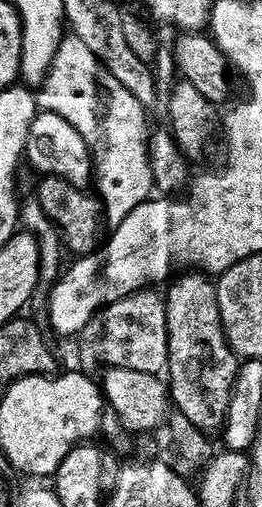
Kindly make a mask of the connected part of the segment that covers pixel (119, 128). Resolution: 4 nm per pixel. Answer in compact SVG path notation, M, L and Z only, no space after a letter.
M71 32L65 33L52 55L49 72L35 93L35 105L68 120L87 142L93 156L94 182L101 200L104 220L116 227L124 217L147 201L153 193L148 162L148 117L136 96L129 92L103 65L94 52Z

